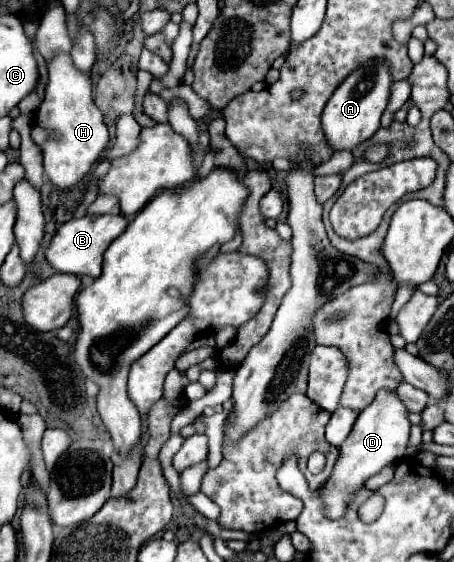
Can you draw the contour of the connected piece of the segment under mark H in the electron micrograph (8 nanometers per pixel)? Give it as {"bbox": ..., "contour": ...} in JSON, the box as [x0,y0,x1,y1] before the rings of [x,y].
{"bbox":[36,54,110,190],"contour":[[[58,54],[48,64],[48,86],[44,102],[36,114],[38,126],[52,130],[56,138],[42,146],[44,152],[44,172],[48,180],[60,190],[72,190],[96,164],[100,154],[110,142],[110,132],[102,120],[102,112],[92,100],[90,74],[80,72],[68,54]]]}

